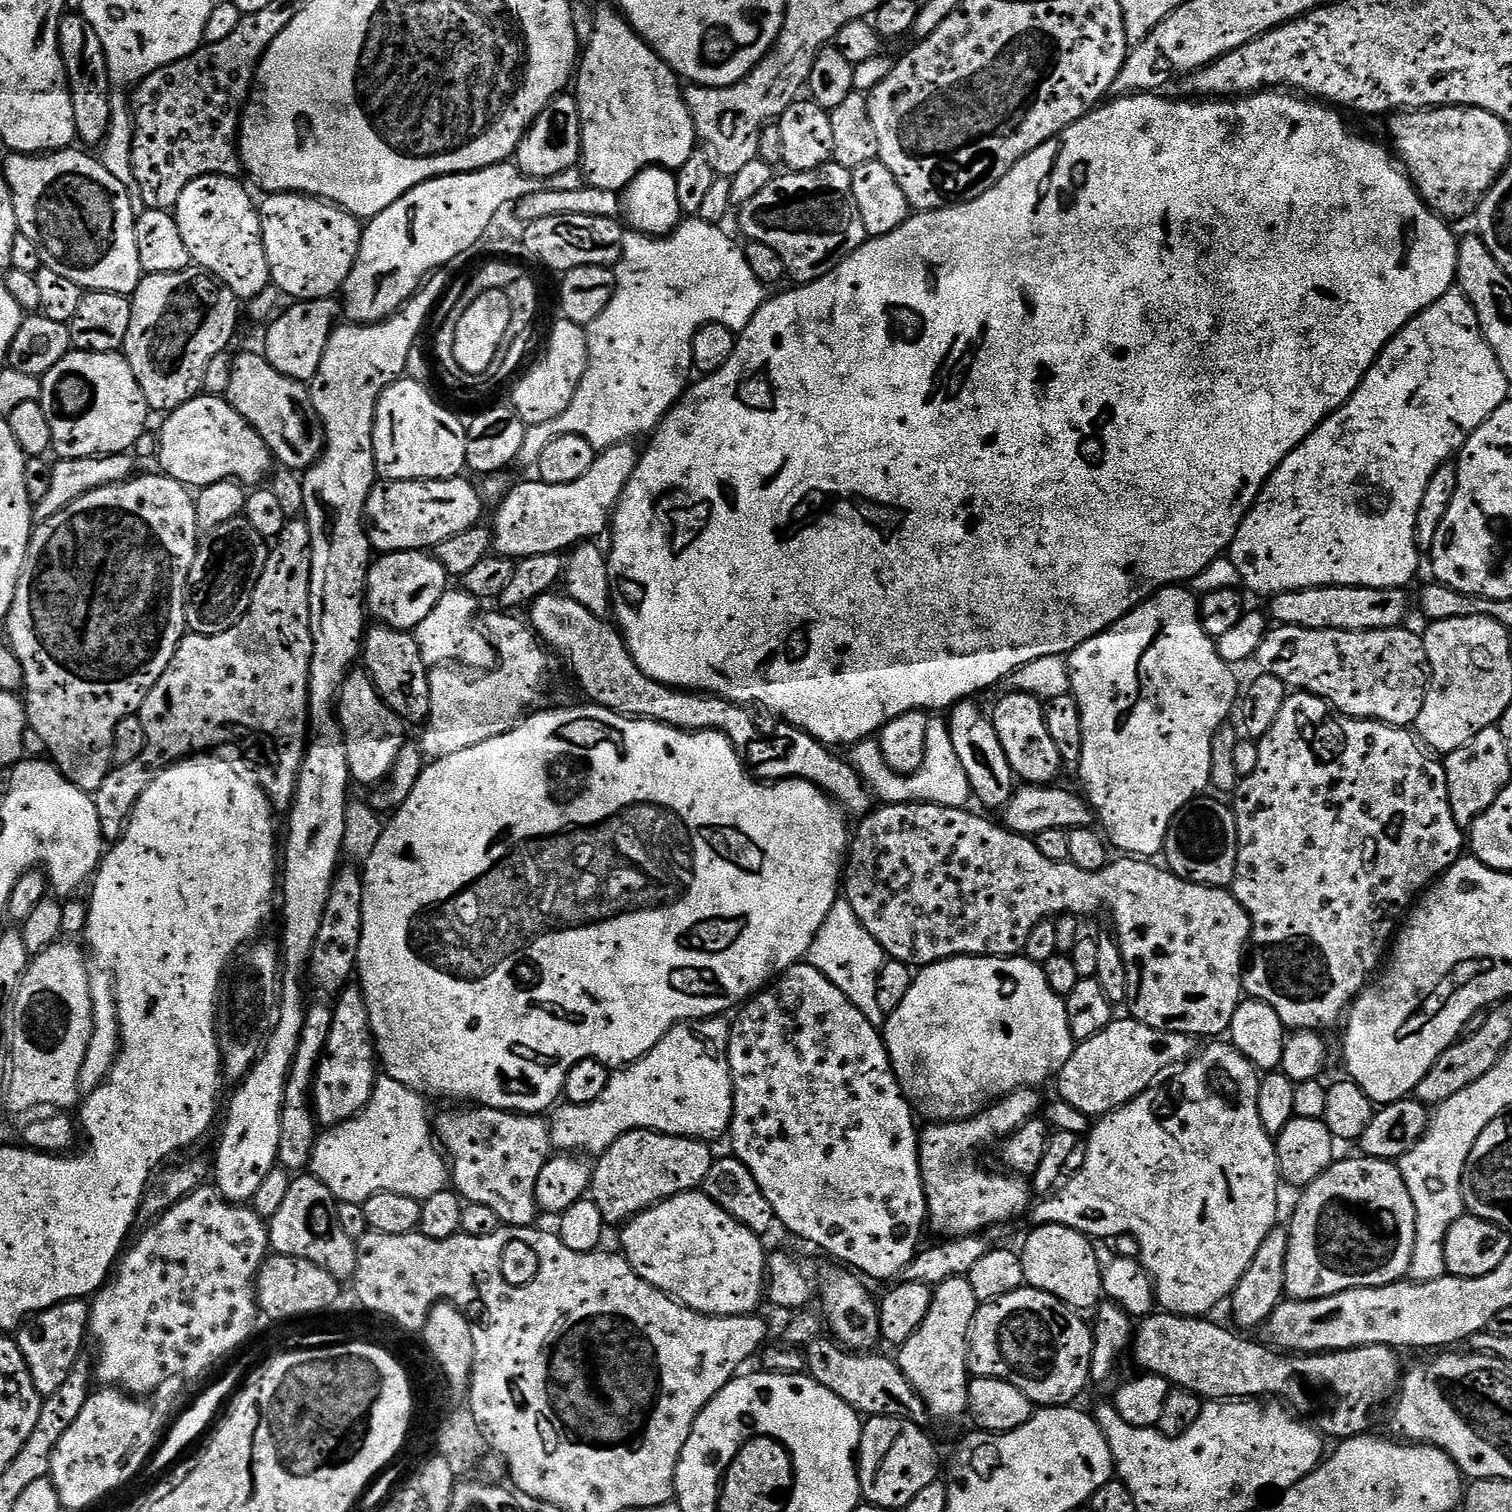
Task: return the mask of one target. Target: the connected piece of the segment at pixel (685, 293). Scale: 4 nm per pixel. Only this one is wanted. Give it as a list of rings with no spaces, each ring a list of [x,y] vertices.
[[[684,218],[681,219],[677,227],[668,236],[647,236],[638,231],[625,231],[620,261],[614,265],[616,273],[614,294],[610,298],[606,310],[602,310],[602,314],[598,314],[598,318],[594,318],[594,322],[587,325],[586,328],[588,333],[588,361],[586,362],[586,370],[582,374],[582,382],[578,382],[578,390],[574,394],[570,406],[566,406],[566,410],[560,417],[550,422],[533,424],[528,427],[526,438],[522,442],[522,450],[518,457],[521,465],[524,463],[528,470],[535,469],[538,458],[542,458],[542,450],[546,450],[546,446],[549,442],[554,442],[554,438],[562,438],[562,434],[578,434],[582,438],[586,438],[586,442],[590,442],[590,446],[594,446],[598,450],[613,448],[615,444],[627,444],[635,441],[637,439],[635,436],[645,435],[644,437],[647,437],[655,432],[656,427],[660,425],[665,414],[675,406],[677,400],[684,395],[689,387],[690,379],[688,380],[688,372],[691,373],[693,371],[692,339],[698,329],[707,324],[721,324],[739,334],[744,331],[746,326],[750,326],[754,314],[758,314],[758,310],[764,305],[766,285],[758,278],[754,278],[754,270],[750,270],[750,262],[746,262],[746,254],[743,247],[739,243],[736,245],[723,232],[724,230],[721,225],[711,224],[699,218]]]

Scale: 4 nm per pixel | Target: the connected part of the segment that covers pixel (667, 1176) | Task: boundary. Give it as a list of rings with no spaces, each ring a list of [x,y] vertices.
[[[639,1128],[622,1134],[605,1152],[599,1153],[592,1169],[590,1199],[598,1206],[605,1225],[623,1226],[639,1212],[683,1192],[695,1192],[710,1174],[713,1145],[688,1136],[671,1136]]]

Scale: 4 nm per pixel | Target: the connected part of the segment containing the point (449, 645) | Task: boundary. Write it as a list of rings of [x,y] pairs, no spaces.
[[[463,590],[445,592],[438,606],[434,606],[434,610],[430,610],[430,614],[426,614],[426,618],[422,618],[422,622],[414,630],[416,641],[422,650],[422,658],[429,662],[455,662],[468,670],[495,668],[498,655],[492,641],[478,627],[476,608],[478,601],[470,593]]]

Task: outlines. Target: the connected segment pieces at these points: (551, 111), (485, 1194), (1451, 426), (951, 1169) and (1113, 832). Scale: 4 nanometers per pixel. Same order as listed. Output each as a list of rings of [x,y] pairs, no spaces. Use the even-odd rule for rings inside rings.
[[[561,94],[544,107],[542,114],[534,118],[534,122],[528,127],[528,133],[520,140],[514,153],[514,163],[522,170],[522,174],[532,177],[537,182],[548,180],[551,176],[560,176],[563,172],[574,169],[580,162],[580,147],[582,146],[582,126],[580,125],[580,111],[576,105],[576,97],[572,94]]]
[[[464,1106],[461,1112],[440,1112],[434,1116],[434,1135],[450,1161],[450,1184],[467,1203],[487,1206],[498,1214],[501,1225],[530,1228],[537,1223],[536,1187],[538,1174],[553,1155],[552,1130],[540,1114],[521,1114],[483,1106]]]
[[[1454,286],[1442,294],[1427,308],[1415,316],[1401,332],[1380,352],[1380,357],[1370,366],[1362,378],[1358,390],[1340,409],[1317,426],[1313,432],[1270,474],[1264,488],[1256,495],[1256,501],[1238,526],[1236,536],[1230,545],[1230,558],[1238,566],[1243,587],[1252,592],[1261,592],[1265,598],[1278,592],[1297,592],[1303,588],[1404,588],[1416,576],[1420,568],[1421,549],[1416,547],[1416,519],[1418,506],[1422,506],[1422,494],[1426,494],[1426,485],[1434,478],[1438,466],[1449,463],[1463,448],[1469,434],[1478,430],[1482,422],[1498,410],[1509,399],[1510,383],[1499,365],[1494,350],[1487,344],[1479,328],[1474,306],[1467,300],[1467,294],[1459,286]]]
[[[1019,1088],[1017,1092],[1001,1096],[968,1120],[928,1122],[919,1129],[920,1173],[928,1203],[928,1220],[931,1229],[933,1226],[941,1232],[941,1237],[984,1234],[987,1228],[995,1224],[1008,1224],[1024,1211],[1024,1215],[1029,1211],[1033,1200],[1028,1189],[1029,1181],[1025,1177],[1004,1170],[987,1172],[976,1159],[983,1148],[1003,1141],[1039,1113],[1036,1112],[1040,1108],[1038,1093],[1036,1088]]]
[[[1169,586],[1152,593],[1147,600],[1140,601],[1131,612],[1127,612],[1117,624],[1106,632],[1099,632],[1094,638],[1078,645],[1067,653],[1068,674],[1070,676],[1070,694],[1078,702],[1082,714],[1082,758],[1078,765],[1080,776],[1084,779],[1083,791],[1086,799],[1096,813],[1099,823],[1104,823],[1103,831],[1113,849],[1121,848],[1121,853],[1132,858],[1156,858],[1163,853],[1174,818],[1191,800],[1195,800],[1211,785],[1210,778],[1210,742],[1214,734],[1225,727],[1228,715],[1236,704],[1236,676],[1233,665],[1220,657],[1216,640],[1200,623],[1200,606],[1197,597],[1187,587]]]

